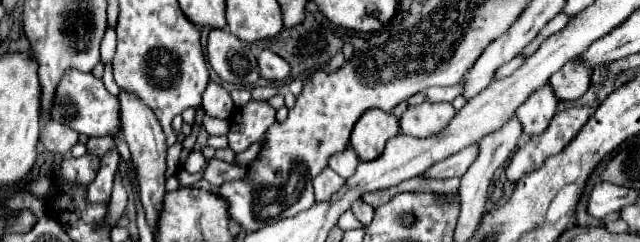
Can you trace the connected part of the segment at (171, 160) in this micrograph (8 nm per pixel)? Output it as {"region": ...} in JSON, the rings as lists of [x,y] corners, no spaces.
{"region":[[[176,142],[172,148],[168,148],[166,156],[166,178],[170,178],[178,166],[180,166],[180,152],[182,152],[182,142]]]}

